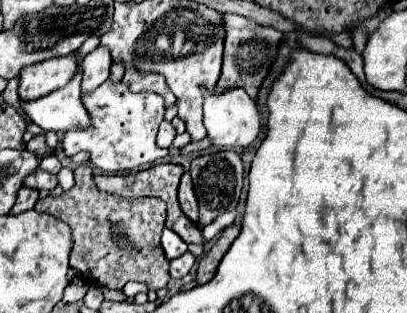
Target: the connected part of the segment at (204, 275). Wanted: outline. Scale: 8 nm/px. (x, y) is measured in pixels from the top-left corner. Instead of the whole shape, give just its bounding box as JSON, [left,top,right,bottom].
[195,225,239,285]

